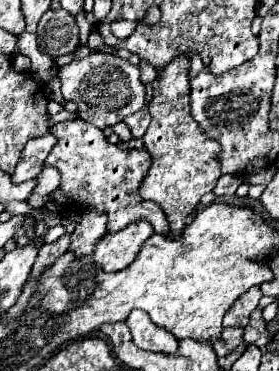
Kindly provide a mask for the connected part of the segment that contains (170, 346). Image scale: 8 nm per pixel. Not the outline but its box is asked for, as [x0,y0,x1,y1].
[125,309,179,355]

